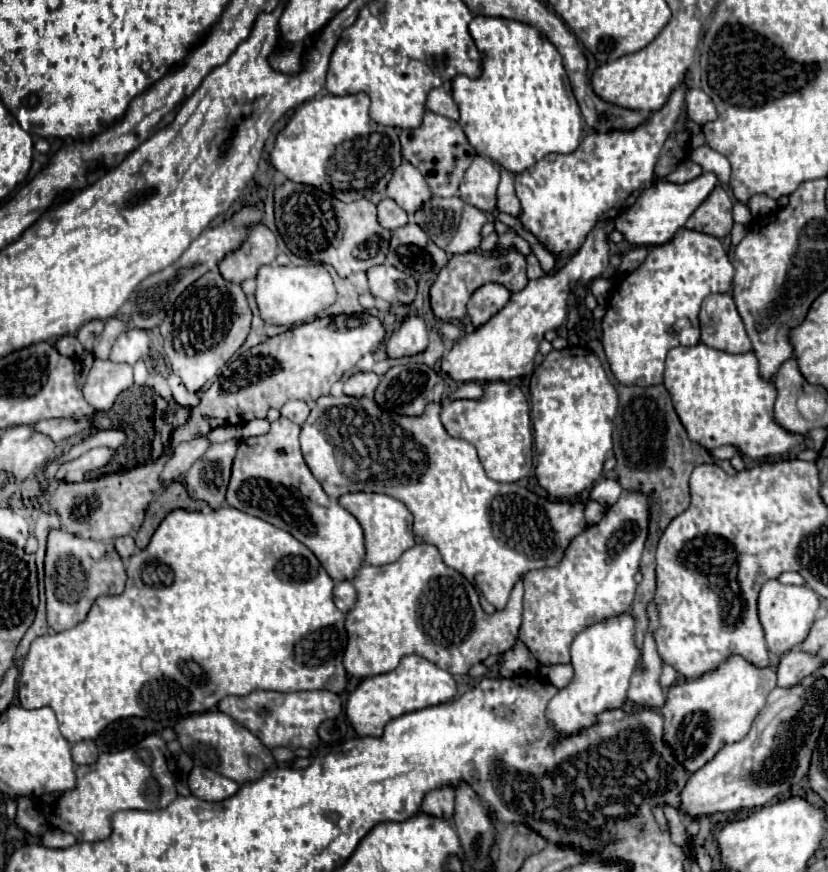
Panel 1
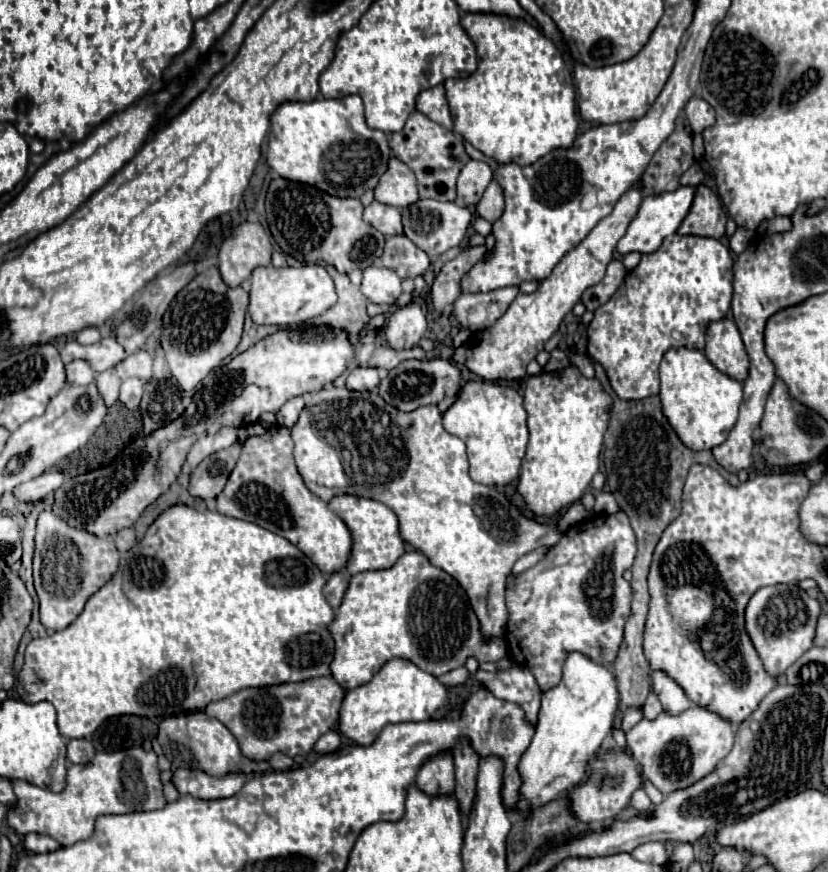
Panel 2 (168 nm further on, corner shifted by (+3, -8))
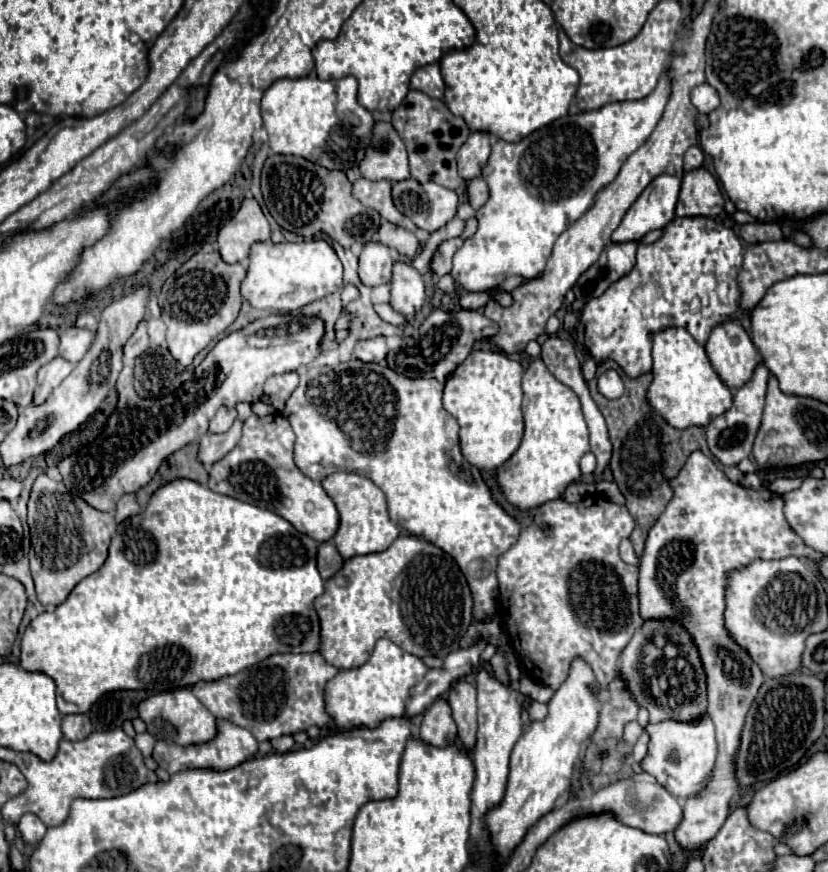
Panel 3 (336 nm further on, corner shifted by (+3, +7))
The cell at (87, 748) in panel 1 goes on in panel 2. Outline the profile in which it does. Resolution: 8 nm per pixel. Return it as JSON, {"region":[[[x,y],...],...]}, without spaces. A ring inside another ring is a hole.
{"region":[[[71,739],[67,743],[67,761],[69,763],[89,763],[95,755],[93,745],[87,739]]]}

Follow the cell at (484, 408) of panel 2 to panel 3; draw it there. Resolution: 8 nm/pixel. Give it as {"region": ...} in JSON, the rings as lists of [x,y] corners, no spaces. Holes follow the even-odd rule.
{"region":[[[477,350],[449,376],[443,394],[443,408],[459,422],[461,452],[481,470],[501,468],[519,448],[523,438],[523,368],[501,352]]]}

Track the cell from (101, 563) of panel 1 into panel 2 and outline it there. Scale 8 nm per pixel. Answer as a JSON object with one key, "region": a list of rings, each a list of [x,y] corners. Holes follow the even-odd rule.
{"region":[[[43,511],[37,519],[33,579],[41,605],[41,623],[49,631],[59,631],[71,625],[83,611],[87,599],[99,591],[117,571],[119,551],[113,539],[91,537],[87,531],[69,527],[63,519]]]}

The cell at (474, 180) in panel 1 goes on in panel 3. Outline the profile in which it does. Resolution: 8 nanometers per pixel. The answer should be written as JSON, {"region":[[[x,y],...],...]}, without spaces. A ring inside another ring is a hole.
{"region":[[[473,132],[469,140],[459,148],[457,152],[457,164],[459,164],[459,176],[463,180],[473,180],[481,176],[481,170],[485,168],[491,152],[491,142],[487,132]]]}

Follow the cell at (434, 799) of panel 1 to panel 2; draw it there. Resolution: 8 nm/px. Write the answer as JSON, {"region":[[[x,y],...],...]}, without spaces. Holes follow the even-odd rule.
{"region":[[[443,751],[429,757],[421,765],[415,781],[417,781],[417,787],[429,795],[451,793],[455,789],[455,769],[453,769],[451,751]]]}

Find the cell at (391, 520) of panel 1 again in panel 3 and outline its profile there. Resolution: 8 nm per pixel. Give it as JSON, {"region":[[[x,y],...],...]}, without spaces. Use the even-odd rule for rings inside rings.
{"region":[[[335,472],[323,480],[323,488],[333,498],[335,506],[339,510],[341,524],[339,524],[339,530],[333,536],[333,540],[345,560],[359,556],[359,554],[383,552],[399,538],[399,526],[393,524],[389,518],[385,494],[369,478],[363,478],[353,472]]]}

